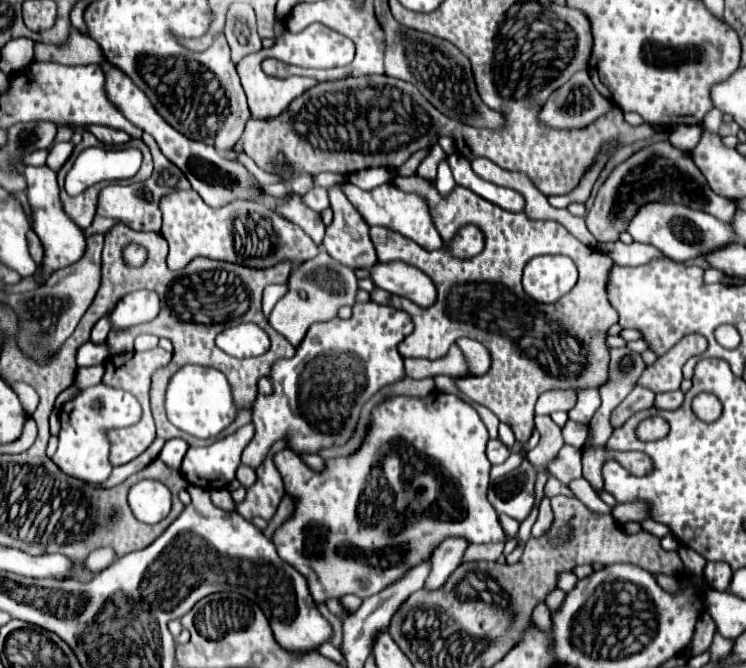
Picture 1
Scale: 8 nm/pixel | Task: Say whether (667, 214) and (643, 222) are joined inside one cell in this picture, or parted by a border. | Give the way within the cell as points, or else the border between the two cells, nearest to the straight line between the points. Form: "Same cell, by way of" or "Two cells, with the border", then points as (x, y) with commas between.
Same cell, by way of (656, 218)

